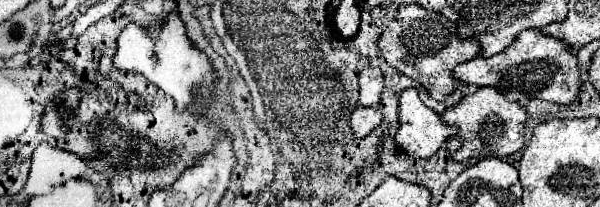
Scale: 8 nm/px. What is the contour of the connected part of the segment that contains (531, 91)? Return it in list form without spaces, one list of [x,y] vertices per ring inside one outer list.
[[[536,28],[520,32],[512,46],[508,46],[504,52],[494,54],[492,58],[476,56],[470,62],[458,64],[452,72],[462,84],[498,88],[510,102],[540,98],[556,104],[568,104],[576,100],[576,94],[580,94],[582,82],[580,62],[576,54],[572,54],[572,48],[564,48],[564,42],[556,42],[556,38],[548,38],[548,34]]]

